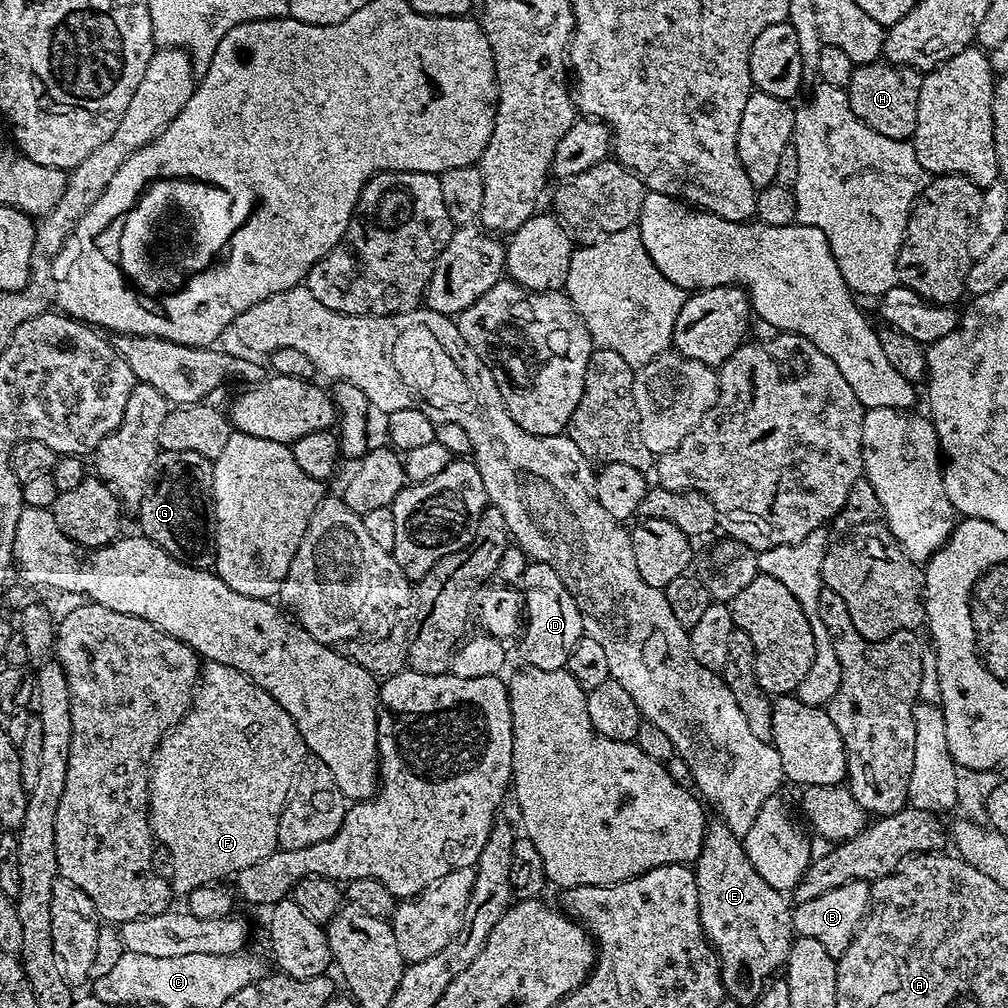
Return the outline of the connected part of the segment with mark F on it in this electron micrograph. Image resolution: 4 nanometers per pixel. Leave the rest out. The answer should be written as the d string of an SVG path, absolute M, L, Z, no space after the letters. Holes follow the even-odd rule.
M210 660L203 665L196 695L192 697L192 706L189 708L187 716L164 737L164 741L156 748L156 753L152 756L150 779L148 781L148 807L150 809L152 831L155 839L161 845L164 843L168 847L169 854L172 855L170 883L177 893L187 894L199 888L219 885L221 882L224 882L227 876L228 879L235 877L237 872L246 870L246 866L254 866L266 859L272 852L277 851L278 822L281 814L284 813L285 806L288 805L288 798L294 787L296 774L304 762L305 755L304 740L300 736L298 726L290 718L290 714L286 714L286 710L282 710L282 706L278 706L278 702L274 702L274 698L270 698L270 694L266 694L266 690L259 688L246 674L242 674L222 662ZM180 764L232 764L230 766L232 770L228 770L230 776L228 776L226 782L216 782L214 784L214 780L212 782L206 780L200 786L200 782L196 784L196 782L188 782L188 780L178 780Z

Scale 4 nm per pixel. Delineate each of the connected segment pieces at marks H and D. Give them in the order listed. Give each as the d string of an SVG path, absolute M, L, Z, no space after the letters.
M877 62L853 67L847 86L850 110L866 126L878 130L887 138L911 141L918 126L918 98L922 94L924 76L914 68L902 68L899 64Z
M539 562L527 565L522 577L522 591L526 609L524 636L524 661L530 668L558 670L567 665L572 651L585 635L579 606L562 578L550 566Z

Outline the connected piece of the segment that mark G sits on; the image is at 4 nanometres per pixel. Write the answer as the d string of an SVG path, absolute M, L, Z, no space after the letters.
M190 450L161 451L138 509L139 531L147 540L153 540L159 548L166 550L166 554L170 554L178 562L195 568L211 569L216 563L216 507L212 497L213 486L212 461L207 460L205 456L194 454Z

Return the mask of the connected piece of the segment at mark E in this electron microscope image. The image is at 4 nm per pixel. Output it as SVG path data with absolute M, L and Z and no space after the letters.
M756 868L753 872L702 870L695 873L700 921L708 943L720 958L724 991L742 1006L755 1005L775 977L772 975L788 963L794 939L793 905L789 897L774 890L774 886L770 886Z

